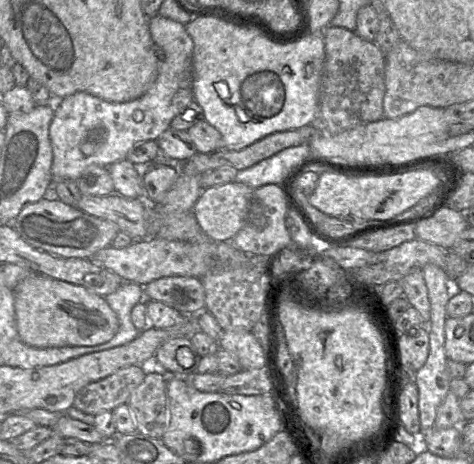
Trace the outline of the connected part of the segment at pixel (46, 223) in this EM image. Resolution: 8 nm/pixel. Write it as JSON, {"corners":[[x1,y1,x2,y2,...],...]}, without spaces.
{"corners":[[52,194,37,202,27,203,11,225,21,238,35,249,62,258,91,259,99,250,110,246,119,232,114,222,67,205]]}

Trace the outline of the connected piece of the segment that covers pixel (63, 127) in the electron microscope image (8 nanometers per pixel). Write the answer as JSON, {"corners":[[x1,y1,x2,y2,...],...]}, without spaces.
{"corners":[[157,14,149,18,149,31,158,51,158,76,144,95,132,101,114,103,86,92,76,92,54,101,55,114,49,127,53,180,78,180,92,165,109,167,125,159,135,144,157,141,171,127,173,118,194,100,193,40,185,25]]}

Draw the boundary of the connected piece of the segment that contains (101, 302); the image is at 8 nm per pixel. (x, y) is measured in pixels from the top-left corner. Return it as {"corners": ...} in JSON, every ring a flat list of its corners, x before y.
{"corners":[[33,273,18,283,13,290,13,299,18,335,31,347,96,346,110,341,119,330,117,315,106,299,83,286]]}

